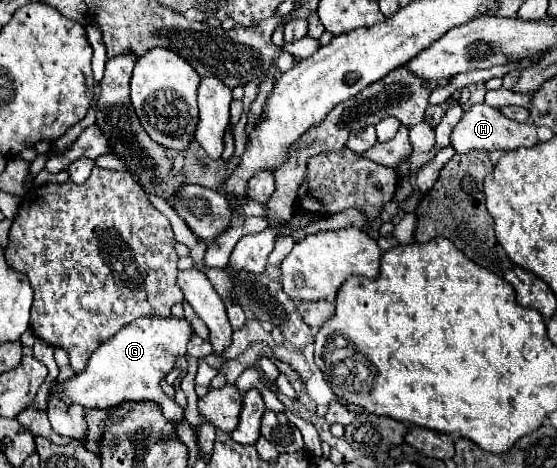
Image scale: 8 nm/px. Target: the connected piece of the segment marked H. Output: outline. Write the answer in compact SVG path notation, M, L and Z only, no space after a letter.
M474 104L470 106L462 120L452 128L450 134L450 146L456 150L456 154L466 154L470 150L516 150L520 146L534 146L536 140L536 126L534 124L518 124L514 120L508 120L500 114L500 110L490 108L486 104Z

